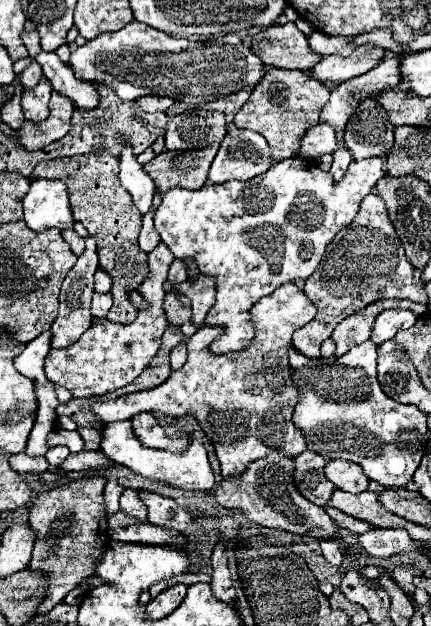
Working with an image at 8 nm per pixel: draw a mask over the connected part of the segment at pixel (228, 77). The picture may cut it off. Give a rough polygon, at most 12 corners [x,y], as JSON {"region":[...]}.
{"region":[[136,20],[72,52],[122,100],[224,98],[264,76],[236,34],[190,42]]}

